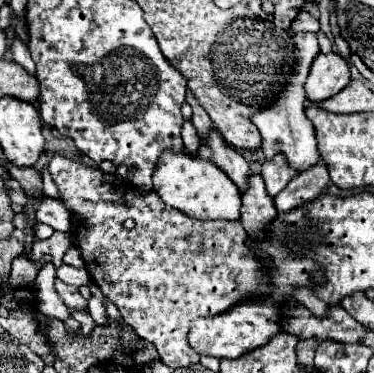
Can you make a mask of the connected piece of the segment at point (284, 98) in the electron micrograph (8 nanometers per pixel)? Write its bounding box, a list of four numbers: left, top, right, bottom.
[252,33,320,171]

